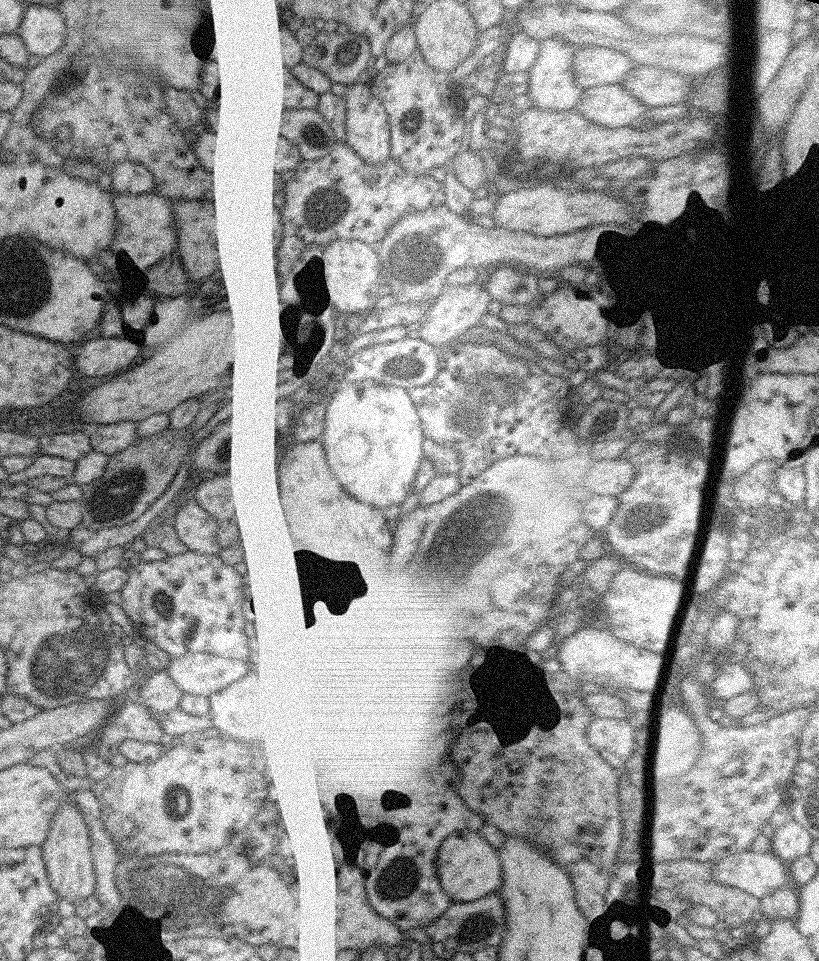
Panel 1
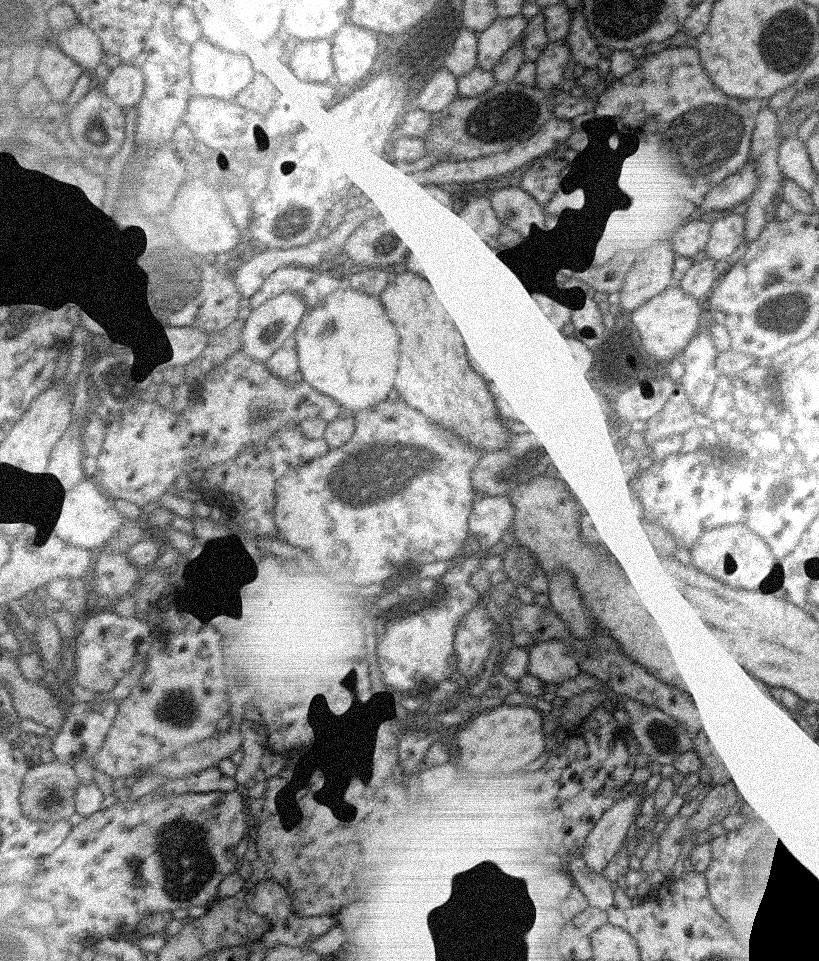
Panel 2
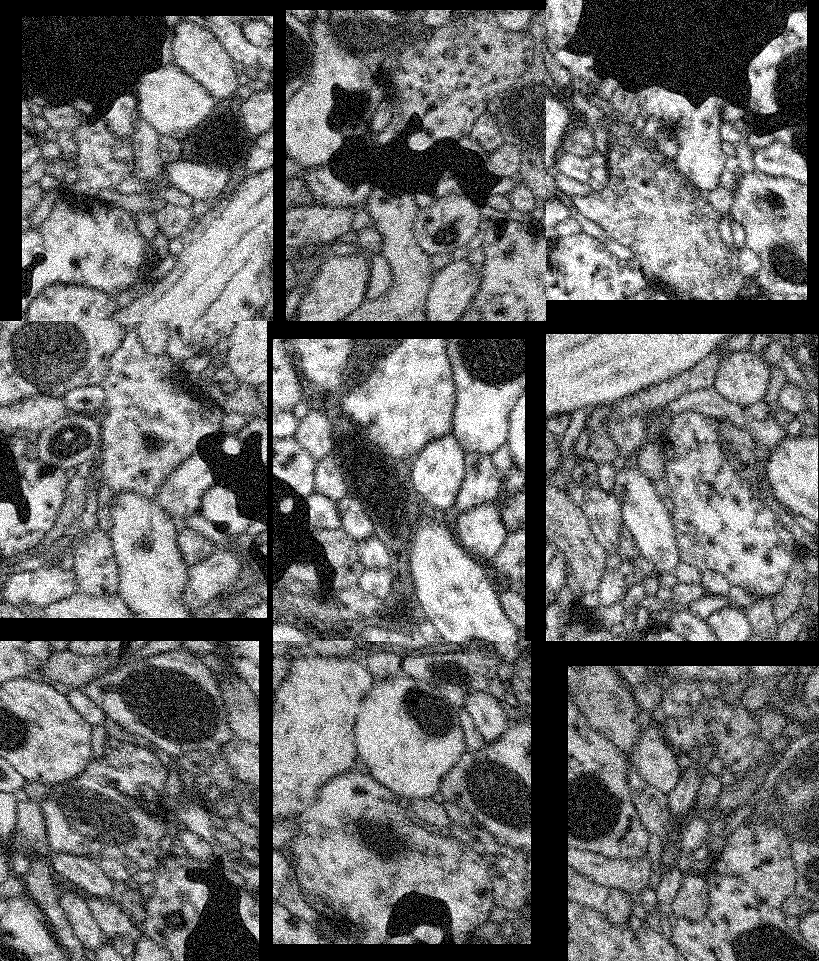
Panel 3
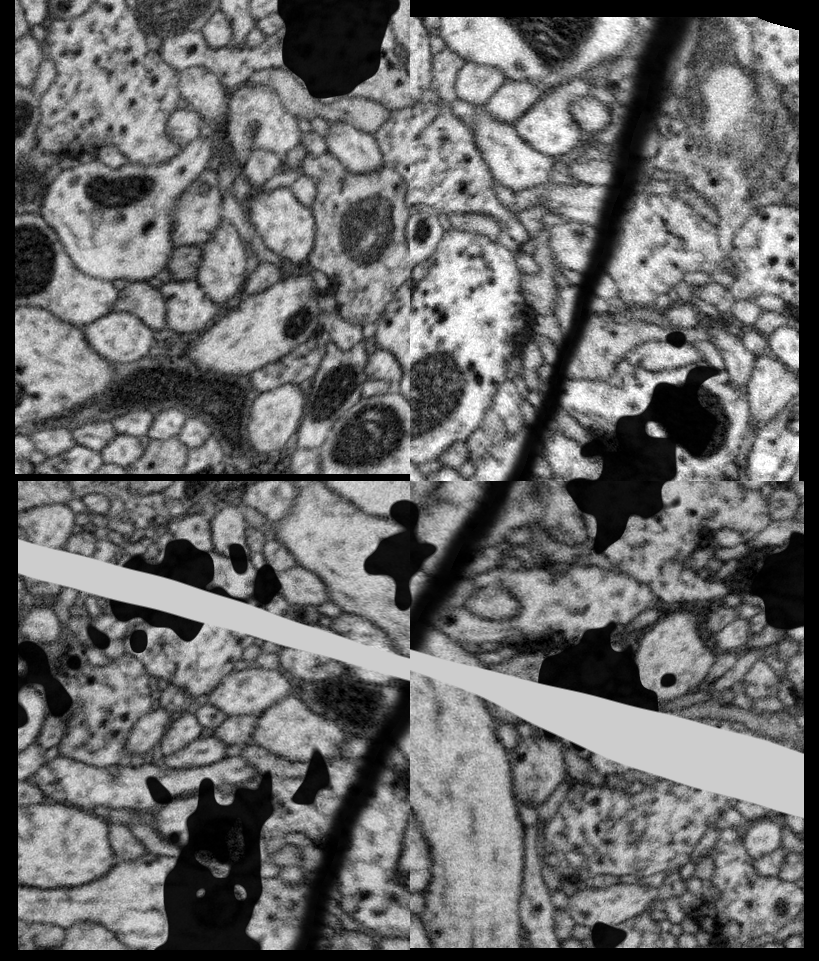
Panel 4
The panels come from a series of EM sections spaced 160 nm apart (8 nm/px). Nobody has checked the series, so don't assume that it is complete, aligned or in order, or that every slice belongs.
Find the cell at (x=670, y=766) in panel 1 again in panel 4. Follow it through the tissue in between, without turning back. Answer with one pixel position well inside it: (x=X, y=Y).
(x=670, y=661)

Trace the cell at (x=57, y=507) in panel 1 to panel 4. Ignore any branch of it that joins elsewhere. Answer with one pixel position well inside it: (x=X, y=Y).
(x=49, y=526)

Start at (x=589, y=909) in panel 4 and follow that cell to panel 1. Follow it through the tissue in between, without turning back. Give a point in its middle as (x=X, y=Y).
(x=759, y=874)

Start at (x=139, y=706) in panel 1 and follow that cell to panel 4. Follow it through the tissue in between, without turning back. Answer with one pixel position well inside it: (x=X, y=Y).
(x=202, y=751)

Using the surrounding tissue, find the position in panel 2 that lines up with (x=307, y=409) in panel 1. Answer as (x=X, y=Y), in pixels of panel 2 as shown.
(x=354, y=259)

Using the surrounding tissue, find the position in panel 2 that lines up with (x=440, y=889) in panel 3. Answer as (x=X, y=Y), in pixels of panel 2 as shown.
(x=325, y=517)

